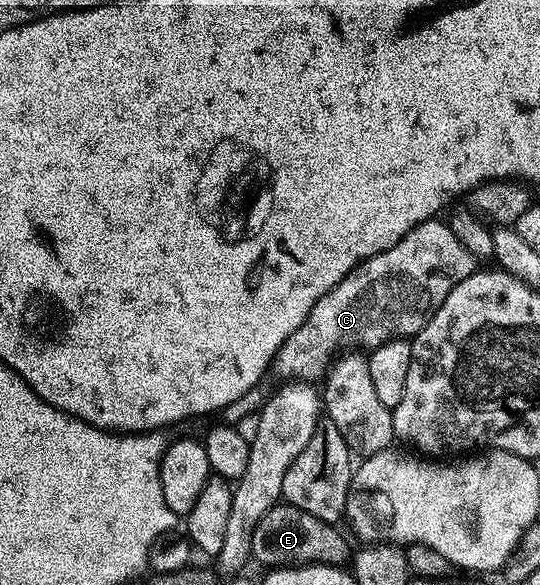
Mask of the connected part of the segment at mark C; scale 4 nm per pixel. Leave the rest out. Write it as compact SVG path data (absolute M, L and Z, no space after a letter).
M444 220L419 223L419 227L403 235L395 247L356 265L335 288L319 299L319 303L315 303L315 307L311 307L307 319L285 340L283 347L279 347L275 373L277 369L281 381L285 383L317 383L328 374L329 366L342 351L372 351L388 341L416 337L433 318L435 311L439 311L443 299L447 299L447 295L460 281L470 277L478 265L478 258L473 257L463 243L459 243L459 239L455 239Z

